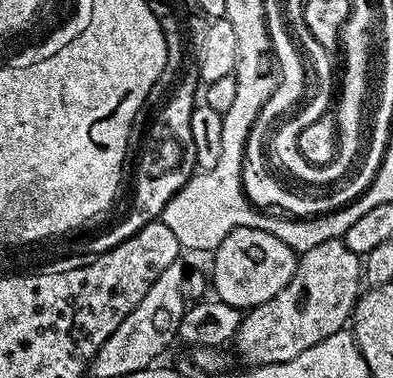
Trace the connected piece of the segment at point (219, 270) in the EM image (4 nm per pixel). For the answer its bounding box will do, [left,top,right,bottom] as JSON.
[212,228,299,310]

